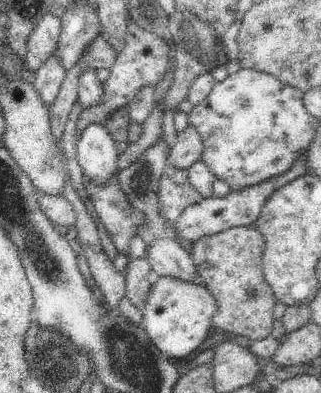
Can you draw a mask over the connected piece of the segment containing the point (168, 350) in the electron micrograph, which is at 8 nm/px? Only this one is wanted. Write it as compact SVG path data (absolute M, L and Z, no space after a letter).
M170 276L154 277L152 283L152 290L141 309L141 325L150 342L173 361L205 347L211 321L217 310L216 298L212 296L212 292L201 283L185 282Z

